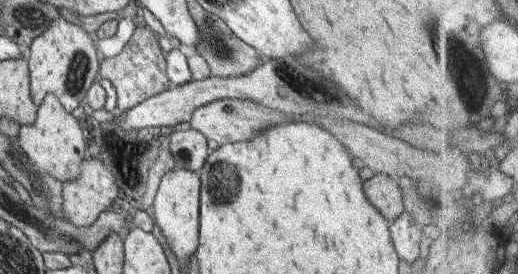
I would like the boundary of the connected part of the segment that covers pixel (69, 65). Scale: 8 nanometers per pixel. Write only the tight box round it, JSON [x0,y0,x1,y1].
[28,18,100,114]

